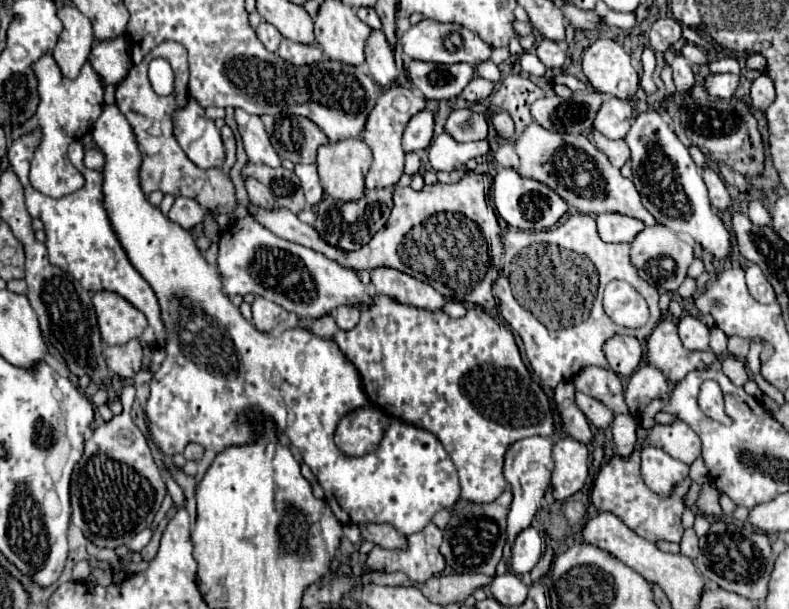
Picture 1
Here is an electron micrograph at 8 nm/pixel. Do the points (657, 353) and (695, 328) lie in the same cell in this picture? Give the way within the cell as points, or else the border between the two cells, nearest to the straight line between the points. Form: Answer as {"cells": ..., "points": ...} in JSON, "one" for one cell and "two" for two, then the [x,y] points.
{"cells":"two","points":[[677,325],[681,342],[684,344],[684,347],[688,349],[688,351],[706,352],[709,350]]}

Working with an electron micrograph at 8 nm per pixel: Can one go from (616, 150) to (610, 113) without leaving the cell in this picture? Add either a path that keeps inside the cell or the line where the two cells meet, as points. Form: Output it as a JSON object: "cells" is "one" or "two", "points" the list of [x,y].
{"cells":"two","points":[[592,129],[598,130],[600,133],[602,133],[602,135],[605,135],[610,139],[624,140]]}

